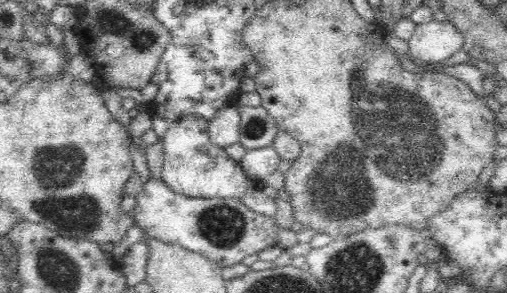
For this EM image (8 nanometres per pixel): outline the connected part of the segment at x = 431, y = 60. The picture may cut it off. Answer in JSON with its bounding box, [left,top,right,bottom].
[408,21,469,66]

